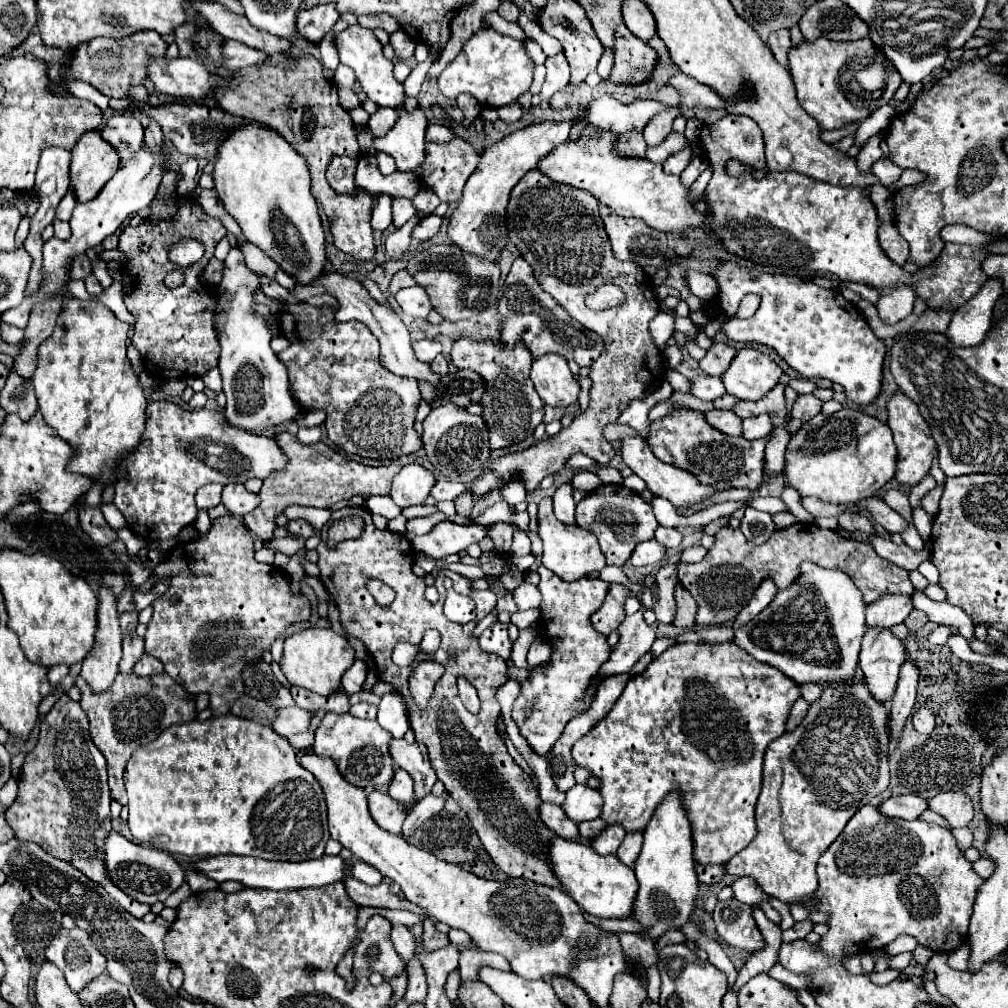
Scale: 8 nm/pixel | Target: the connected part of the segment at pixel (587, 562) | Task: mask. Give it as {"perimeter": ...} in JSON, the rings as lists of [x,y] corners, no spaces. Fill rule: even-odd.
{"perimeter":[[[544,498],[538,506],[538,534],[544,542],[544,552],[542,552],[542,564],[564,578],[566,582],[578,580],[582,576],[588,576],[590,572],[596,572],[606,566],[606,558],[600,552],[598,540],[590,530],[584,530],[574,524],[562,524],[554,512],[552,512],[552,498]]]}

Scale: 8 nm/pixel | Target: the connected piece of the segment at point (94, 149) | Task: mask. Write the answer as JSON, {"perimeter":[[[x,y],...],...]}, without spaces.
{"perimeter":[[[90,130],[78,140],[78,146],[72,148],[70,180],[76,190],[78,202],[94,200],[98,190],[116,174],[120,166],[120,156],[110,146],[100,130]]]}

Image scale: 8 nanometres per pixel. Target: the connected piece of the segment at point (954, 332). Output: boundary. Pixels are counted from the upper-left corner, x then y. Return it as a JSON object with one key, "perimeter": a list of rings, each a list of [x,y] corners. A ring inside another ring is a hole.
{"perimeter":[[[990,276],[986,284],[978,290],[978,294],[954,312],[952,322],[946,330],[946,336],[956,346],[980,344],[990,330],[992,310],[994,310],[996,300],[1002,296],[1002,292],[1004,292],[1002,280]]]}

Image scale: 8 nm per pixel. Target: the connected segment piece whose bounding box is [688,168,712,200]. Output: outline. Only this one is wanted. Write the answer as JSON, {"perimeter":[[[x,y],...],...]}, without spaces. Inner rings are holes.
{"perimeter":[[[706,168],[706,170],[696,178],[696,182],[688,188],[688,196],[690,196],[692,200],[700,200],[700,198],[702,198],[702,194],[704,194],[704,190],[706,190],[706,184],[708,184],[708,180],[710,180],[710,174],[712,174],[712,170]]]}

